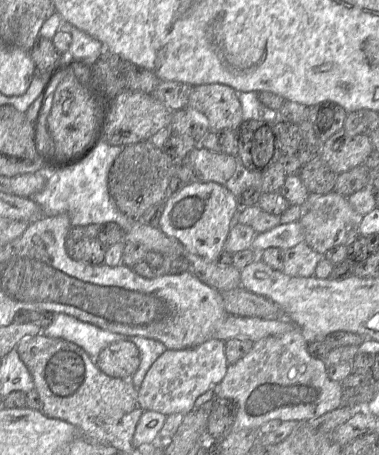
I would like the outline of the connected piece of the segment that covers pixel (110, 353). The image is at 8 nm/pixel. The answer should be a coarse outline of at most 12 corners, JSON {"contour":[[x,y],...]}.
{"contour":[[131,341],[105,347],[97,367],[113,378],[130,379],[140,364]]}

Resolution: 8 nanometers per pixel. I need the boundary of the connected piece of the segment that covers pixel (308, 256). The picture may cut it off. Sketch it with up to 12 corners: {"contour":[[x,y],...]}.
{"contour":[[302,242],[285,250],[282,271],[313,276],[322,257]]}

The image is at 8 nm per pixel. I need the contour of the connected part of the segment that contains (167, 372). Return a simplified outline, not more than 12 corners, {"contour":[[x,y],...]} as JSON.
{"contour":[[225,341],[166,350],[138,388],[143,411],[187,414],[228,369]]}

